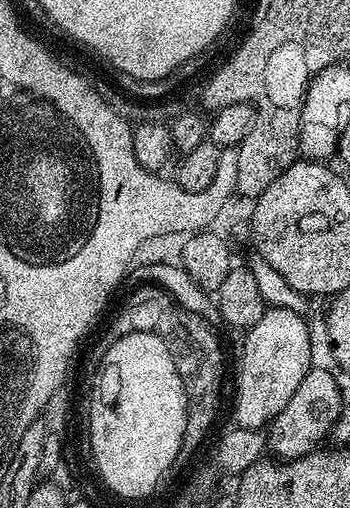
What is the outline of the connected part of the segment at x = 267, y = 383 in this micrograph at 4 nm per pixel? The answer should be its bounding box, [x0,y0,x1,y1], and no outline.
[233,306,314,431]

